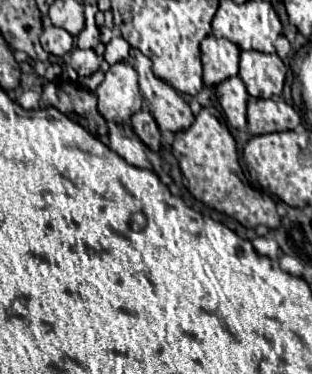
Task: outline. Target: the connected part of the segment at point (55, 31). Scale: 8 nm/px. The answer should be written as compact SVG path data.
M45 22L43 34L41 34L41 46L45 52L53 56L65 56L67 52L73 50L73 36L63 28L57 28L51 22Z

